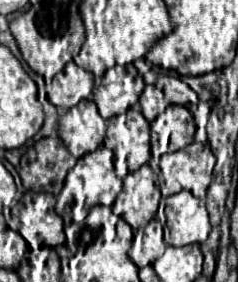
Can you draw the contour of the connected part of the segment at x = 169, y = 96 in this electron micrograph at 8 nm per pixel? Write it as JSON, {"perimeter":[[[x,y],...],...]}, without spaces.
{"perimeter":[[[161,76],[163,80],[163,94],[169,104],[179,104],[195,112],[197,108],[197,94],[179,78],[175,76]]]}

